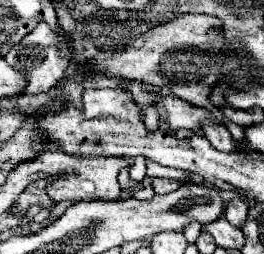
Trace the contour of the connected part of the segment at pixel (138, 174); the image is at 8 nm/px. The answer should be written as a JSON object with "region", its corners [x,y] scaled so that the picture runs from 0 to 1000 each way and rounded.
{"region":[[[519,614],[511,622],[511,646],[489,669],[489,693],[496,693],[504,717],[534,717],[549,701],[549,646],[557,646],[549,614]]]}

